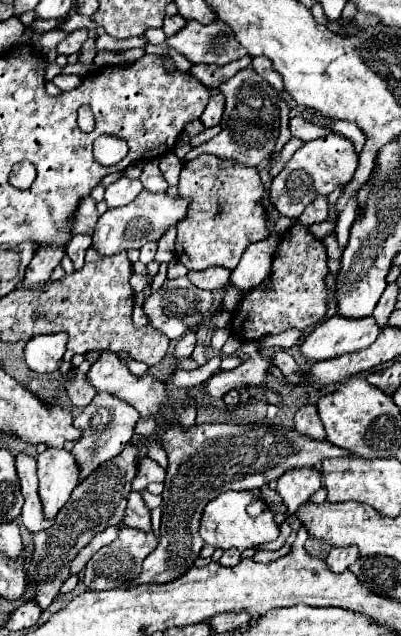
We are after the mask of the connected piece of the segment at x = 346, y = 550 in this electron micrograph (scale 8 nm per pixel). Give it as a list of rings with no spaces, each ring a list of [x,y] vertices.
[[[337,547],[337,549],[329,551],[325,563],[333,573],[343,573],[357,561],[357,557],[359,557],[357,549],[353,549],[353,547]]]

